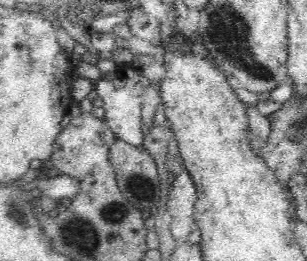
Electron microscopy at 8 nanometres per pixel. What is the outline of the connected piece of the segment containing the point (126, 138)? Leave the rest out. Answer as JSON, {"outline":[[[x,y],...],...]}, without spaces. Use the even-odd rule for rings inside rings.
{"outline":[[[119,65],[115,71],[106,77],[94,81],[94,88],[104,102],[104,123],[116,139],[120,139],[134,147],[142,147],[145,135],[142,133],[142,93],[144,87],[140,85],[144,75],[132,65]]]}

